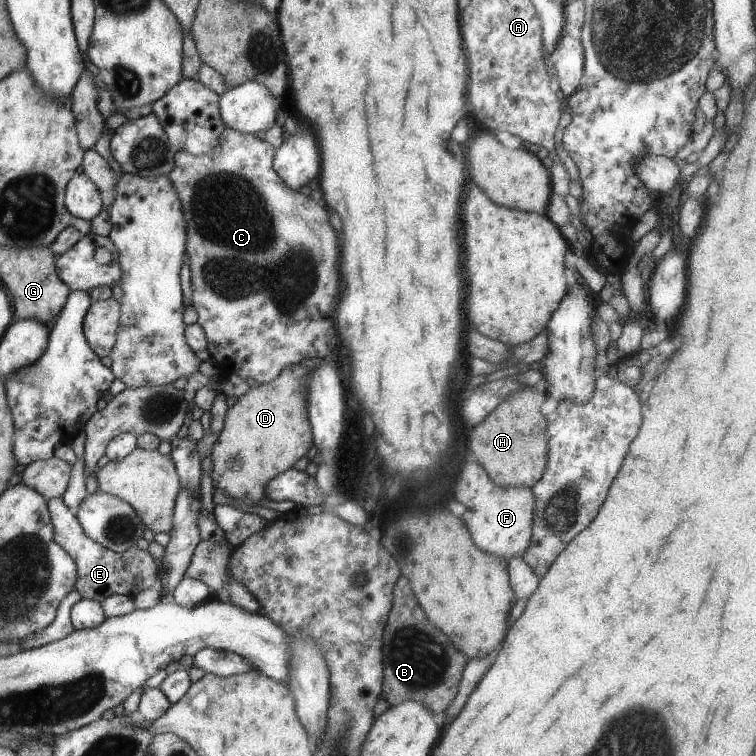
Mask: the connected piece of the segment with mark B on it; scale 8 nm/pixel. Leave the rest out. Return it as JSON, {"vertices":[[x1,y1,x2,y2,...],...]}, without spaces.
{"vertices":[[397,578,392,590,392,605,381,636,383,684,379,698,389,706,401,702,419,702,431,714,440,717,457,694,458,680,466,658,456,650,447,636,439,632,419,608,407,580]]}

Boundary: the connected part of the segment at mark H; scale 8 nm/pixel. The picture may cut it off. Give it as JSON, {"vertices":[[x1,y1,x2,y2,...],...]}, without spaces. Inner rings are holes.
{"vertices":[[524,386,508,394,469,432,471,458,481,464,495,486,531,488,543,474,547,456,545,418,539,411,546,394,534,386]]}

